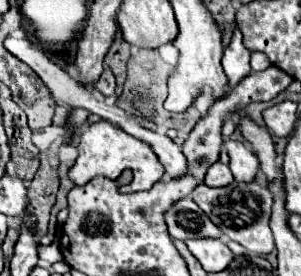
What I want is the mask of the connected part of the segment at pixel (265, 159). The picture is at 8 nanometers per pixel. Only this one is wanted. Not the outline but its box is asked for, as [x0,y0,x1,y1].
[239,117,281,181]

